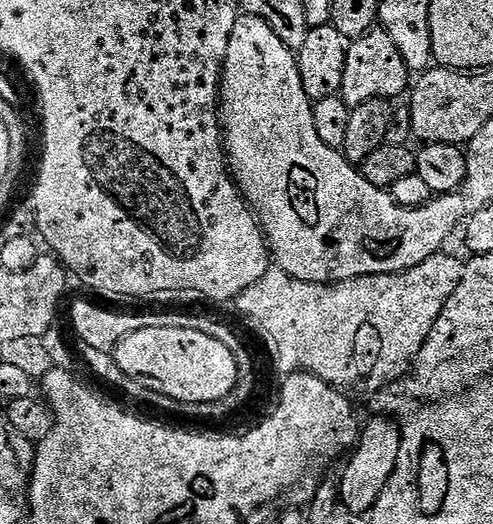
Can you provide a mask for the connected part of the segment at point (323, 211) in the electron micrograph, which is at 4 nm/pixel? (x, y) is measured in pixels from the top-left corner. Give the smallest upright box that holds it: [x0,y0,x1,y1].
[218,18,452,286]

